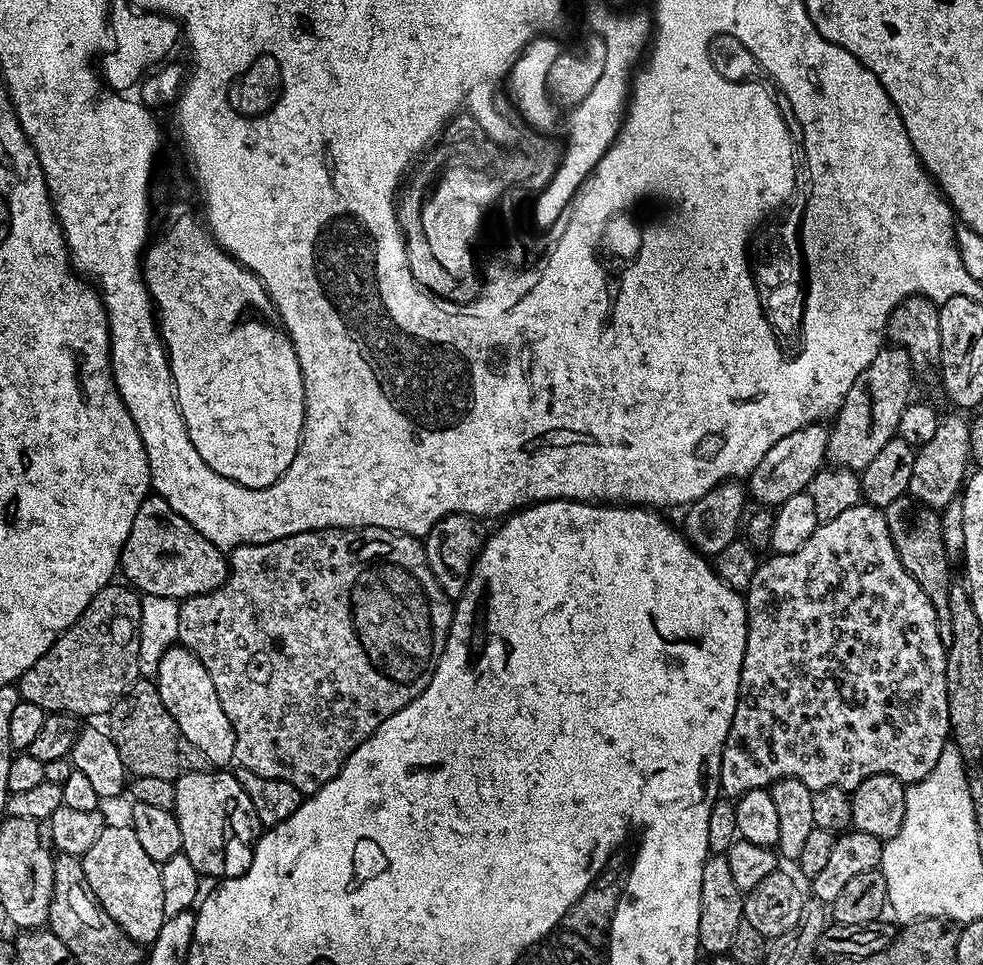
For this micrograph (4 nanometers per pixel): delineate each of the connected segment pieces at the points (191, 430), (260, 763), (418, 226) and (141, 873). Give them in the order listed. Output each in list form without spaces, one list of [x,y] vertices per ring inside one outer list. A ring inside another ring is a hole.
[[[241,319],[238,324],[228,324],[224,332],[216,332],[216,336],[212,336],[212,340],[204,340],[200,348],[192,348],[192,352],[184,356],[184,364],[171,364],[172,387],[176,389],[176,401],[180,407],[182,422],[186,426],[186,434],[190,434],[190,442],[194,442],[194,450],[198,450],[202,462],[206,462],[210,470],[222,474],[228,480],[233,480],[235,484],[247,488],[269,488],[288,473],[288,468],[300,449],[300,437],[304,435],[304,375],[287,332],[281,330],[275,323],[263,324],[260,320],[248,319]]]
[[[325,528],[322,532],[303,532],[281,540],[271,540],[265,544],[242,544],[238,548],[231,549],[228,581],[216,592],[190,596],[180,604],[176,639],[200,659],[202,666],[206,666],[211,680],[214,681],[214,690],[218,690],[218,702],[222,702],[222,710],[226,710],[226,718],[230,718],[230,726],[236,735],[235,763],[239,767],[254,770],[254,774],[262,774],[262,778],[278,778],[282,782],[290,782],[290,786],[298,786],[298,790],[302,794],[311,794],[317,792],[322,786],[326,786],[326,782],[330,782],[339,774],[342,766],[350,758],[350,754],[354,754],[354,750],[358,750],[358,746],[362,746],[362,742],[366,742],[366,738],[370,738],[370,734],[374,734],[374,730],[378,730],[378,726],[382,726],[382,722],[386,722],[386,718],[398,714],[398,710],[402,710],[407,704],[414,702],[414,698],[418,698],[427,690],[430,686],[430,678],[434,678],[434,670],[442,658],[444,647],[448,641],[453,611],[450,597],[442,590],[442,586],[438,586],[424,557],[421,541],[417,537],[409,536],[407,532],[392,532],[388,528]]]
[[[431,151],[415,165],[414,171],[407,177],[406,183],[397,195],[396,221],[400,227],[400,233],[404,236],[404,249],[406,250],[410,272],[414,274],[414,278],[421,288],[442,300],[447,300],[449,304],[468,306],[473,303],[472,284],[464,284],[464,280],[460,280],[460,284],[456,284],[456,280],[452,280],[452,276],[448,276],[449,272],[444,272],[442,262],[438,262],[438,258],[434,258],[434,250],[430,250],[430,241],[426,239],[426,230],[424,229],[426,223],[424,198],[426,202],[426,194],[433,191],[433,188],[437,185],[438,177],[445,171],[445,168],[446,165],[438,160]]]
[[[120,824],[106,826],[98,834],[94,846],[86,850],[82,857],[84,880],[88,889],[96,897],[101,912],[109,921],[118,926],[131,940],[141,946],[150,946],[162,930],[165,914],[162,910],[162,878],[160,865],[146,854],[145,848],[138,842],[138,834],[130,826]]]

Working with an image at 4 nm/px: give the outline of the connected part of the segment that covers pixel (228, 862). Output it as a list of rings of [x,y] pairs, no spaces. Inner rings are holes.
[[[228,770],[184,772],[176,777],[174,783],[174,815],[178,822],[178,830],[182,830],[182,855],[190,858],[194,870],[198,870],[201,877],[231,878],[242,875],[250,866],[252,850],[260,838],[262,825],[258,814],[254,814],[254,805],[251,804],[250,797],[246,790],[242,790],[236,775]]]

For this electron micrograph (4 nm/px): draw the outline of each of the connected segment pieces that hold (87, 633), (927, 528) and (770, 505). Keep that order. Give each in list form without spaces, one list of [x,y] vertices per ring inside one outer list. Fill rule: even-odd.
[[[127,583],[108,584],[90,606],[20,676],[20,699],[42,706],[44,713],[65,712],[77,718],[100,716],[112,711],[124,693],[141,679],[141,597]]]
[[[905,498],[895,500],[889,508],[883,509],[883,513],[902,566],[906,566],[906,570],[918,582],[918,586],[922,586],[926,598],[930,598],[936,611],[936,620],[940,623],[940,635],[948,638],[951,634],[950,588],[954,580],[952,576],[948,577],[953,565],[942,542],[940,512],[923,506],[914,506],[911,499]]]
[[[823,423],[805,424],[794,434],[788,434],[782,438],[782,442],[774,442],[770,450],[766,450],[766,458],[758,462],[752,475],[747,477],[746,487],[749,497],[756,500],[757,505],[765,509],[775,510],[779,508],[786,498],[805,491],[808,483],[818,474],[821,468],[825,467],[828,454],[828,428]]]

